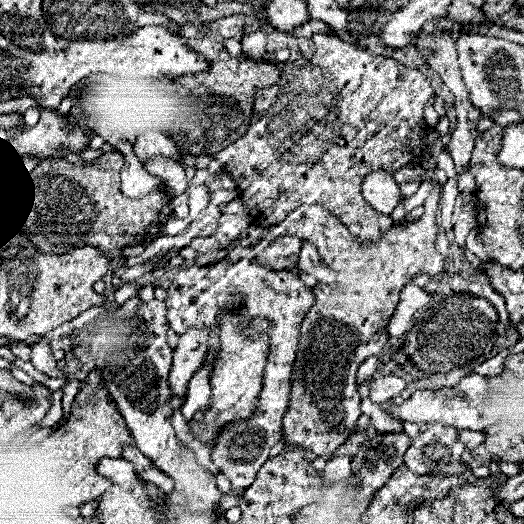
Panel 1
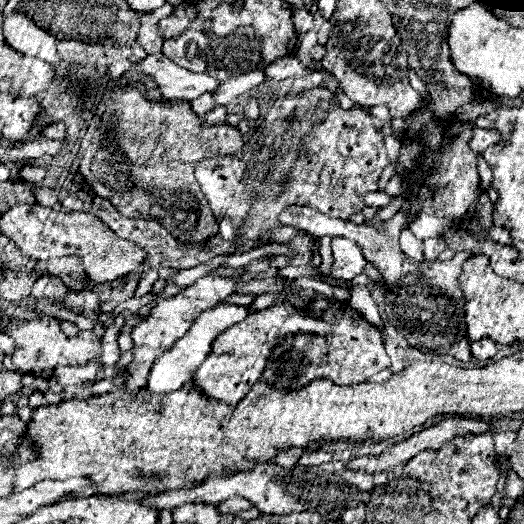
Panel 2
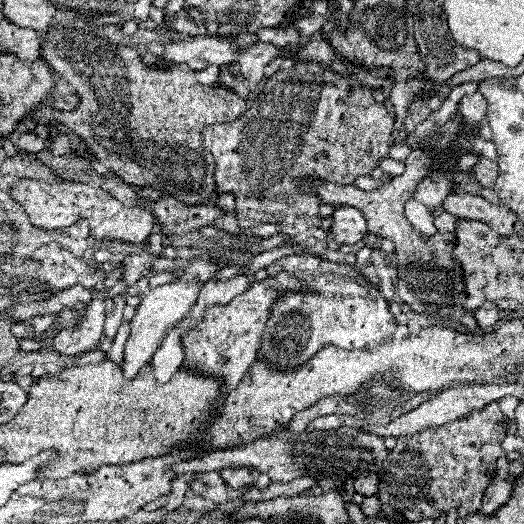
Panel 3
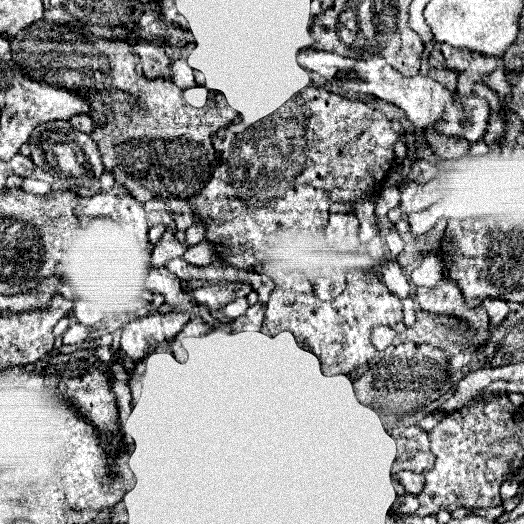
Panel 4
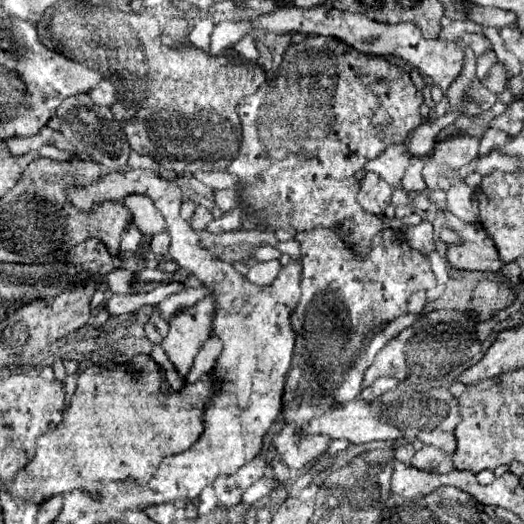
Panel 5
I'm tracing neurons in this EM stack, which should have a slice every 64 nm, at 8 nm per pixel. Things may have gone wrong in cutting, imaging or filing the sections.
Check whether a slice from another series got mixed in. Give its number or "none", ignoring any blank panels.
none

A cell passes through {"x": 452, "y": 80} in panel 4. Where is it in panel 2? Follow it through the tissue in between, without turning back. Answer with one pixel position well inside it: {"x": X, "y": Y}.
{"x": 482, "y": 139}

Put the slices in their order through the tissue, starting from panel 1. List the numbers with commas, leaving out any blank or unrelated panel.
1, 4, 5, 3, 2

